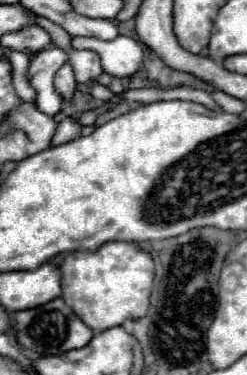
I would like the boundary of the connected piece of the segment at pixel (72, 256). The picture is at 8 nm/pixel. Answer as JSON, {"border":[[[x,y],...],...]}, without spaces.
{"border":[[[105,242],[95,252],[69,252],[61,264],[61,272],[65,302],[95,332],[121,326],[125,320],[143,318],[149,310],[155,264],[149,252],[131,242]]]}

